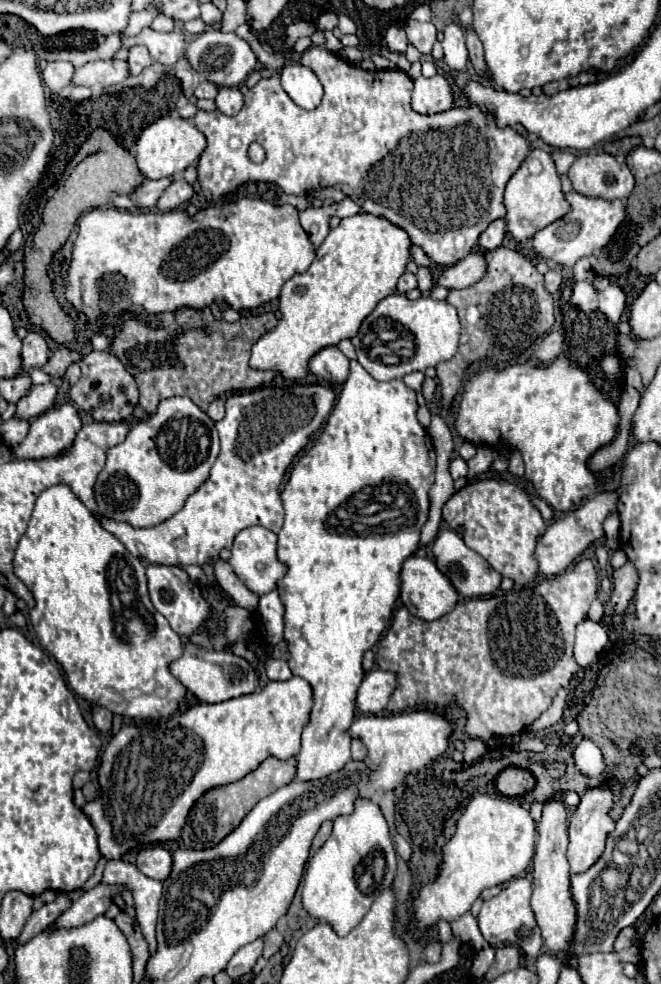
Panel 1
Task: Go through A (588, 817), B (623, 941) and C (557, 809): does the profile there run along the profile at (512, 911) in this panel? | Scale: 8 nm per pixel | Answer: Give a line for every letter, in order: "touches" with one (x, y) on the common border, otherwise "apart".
A: apart
B: apart
C: touches (534, 914)

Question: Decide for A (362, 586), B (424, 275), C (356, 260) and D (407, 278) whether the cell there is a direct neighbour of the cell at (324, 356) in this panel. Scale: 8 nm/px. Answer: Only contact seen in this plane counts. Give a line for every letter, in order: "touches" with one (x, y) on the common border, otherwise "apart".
A: touches (348, 373)
B: apart
C: touches (317, 352)
D: apart

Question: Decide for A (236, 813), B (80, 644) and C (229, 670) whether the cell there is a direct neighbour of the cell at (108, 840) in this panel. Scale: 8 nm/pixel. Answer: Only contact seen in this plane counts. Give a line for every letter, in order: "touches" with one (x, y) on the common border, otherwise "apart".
A: touches (230, 783)
B: touches (152, 720)
C: touches (228, 699)

